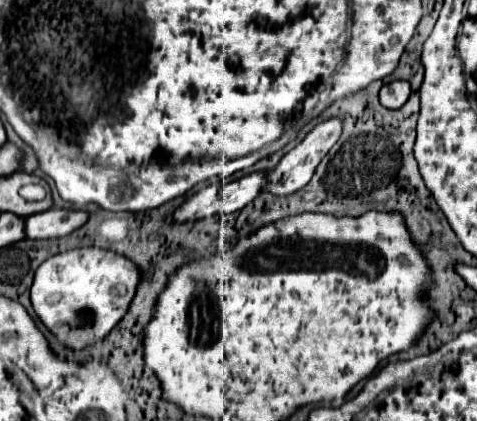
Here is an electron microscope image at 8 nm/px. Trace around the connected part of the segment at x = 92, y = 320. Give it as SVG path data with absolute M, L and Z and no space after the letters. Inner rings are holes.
M83 247L59 253L41 263L31 287L31 303L41 323L61 345L87 349L121 321L135 295L137 283L137 267L133 267L129 259L99 247Z

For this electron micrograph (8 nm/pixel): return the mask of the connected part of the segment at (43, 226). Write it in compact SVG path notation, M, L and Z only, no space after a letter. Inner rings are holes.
M47 209L45 213L35 213L25 219L25 237L29 239L65 237L71 231L79 229L85 221L87 221L85 211Z

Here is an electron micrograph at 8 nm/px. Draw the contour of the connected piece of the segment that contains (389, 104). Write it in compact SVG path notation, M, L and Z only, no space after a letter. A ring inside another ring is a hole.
M391 81L387 85L383 85L379 97L381 97L381 105L385 105L387 109L399 109L405 105L405 101L409 99L409 83L407 81Z

